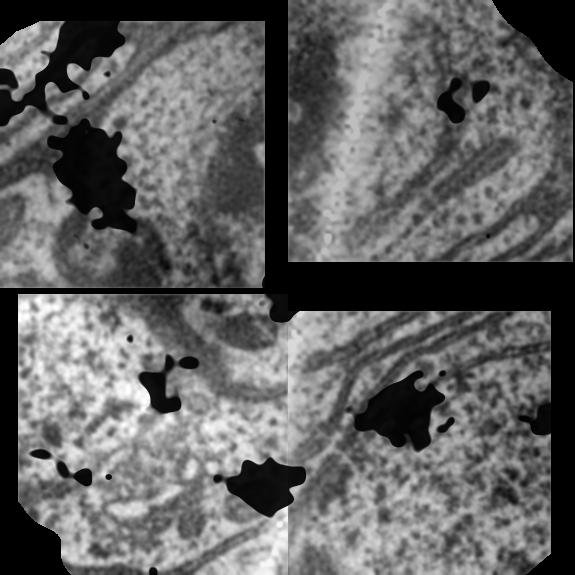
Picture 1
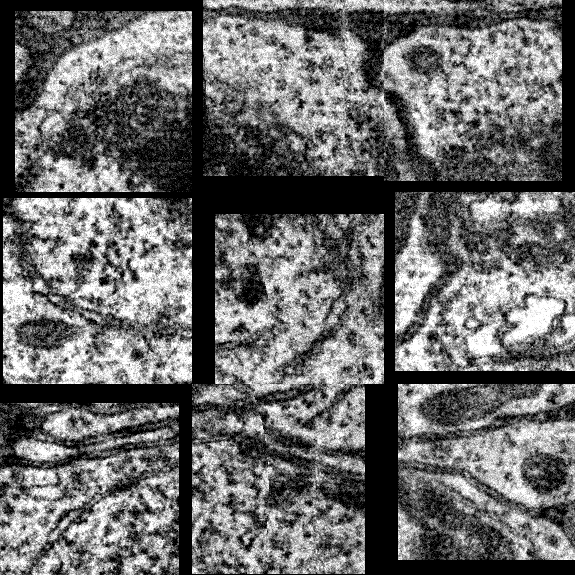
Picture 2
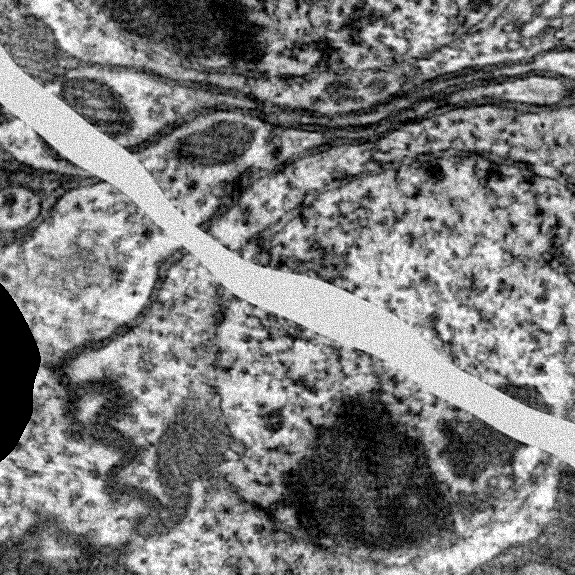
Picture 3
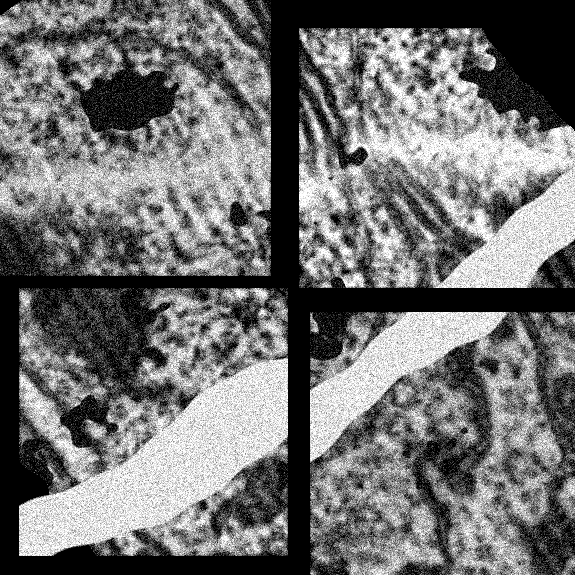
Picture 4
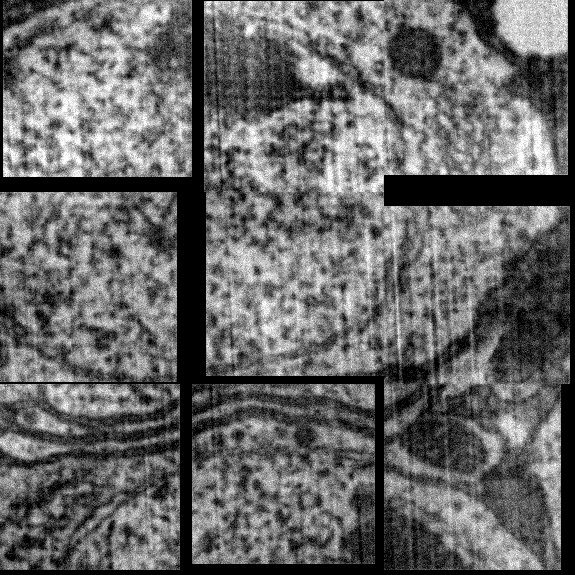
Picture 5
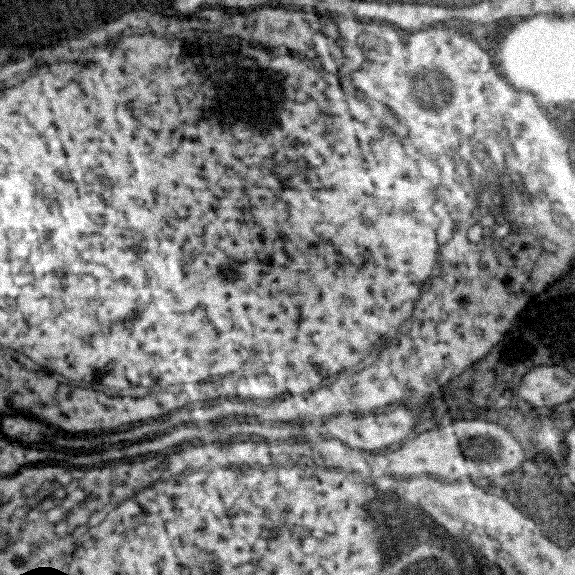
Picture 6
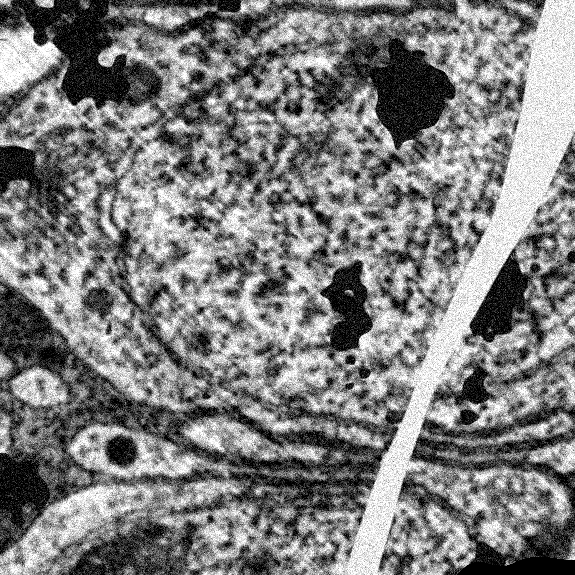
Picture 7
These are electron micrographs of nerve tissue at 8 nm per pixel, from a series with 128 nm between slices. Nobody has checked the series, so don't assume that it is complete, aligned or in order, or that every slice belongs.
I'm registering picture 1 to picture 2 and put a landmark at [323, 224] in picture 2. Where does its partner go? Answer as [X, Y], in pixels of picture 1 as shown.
[183, 245]

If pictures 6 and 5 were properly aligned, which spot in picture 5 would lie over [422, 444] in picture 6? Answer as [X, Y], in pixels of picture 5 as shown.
[402, 411]

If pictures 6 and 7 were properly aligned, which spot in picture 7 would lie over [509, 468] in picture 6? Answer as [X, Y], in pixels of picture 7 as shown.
[58, 468]

